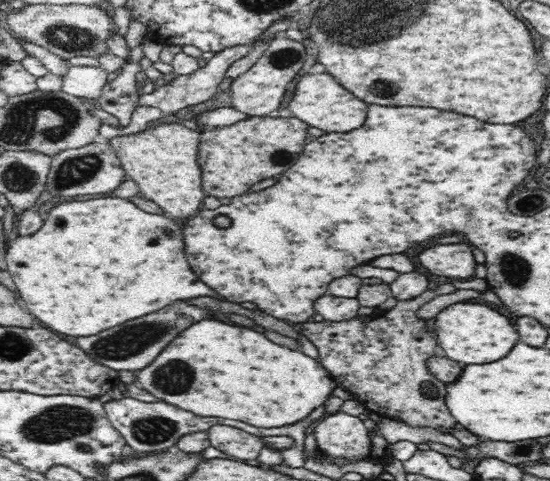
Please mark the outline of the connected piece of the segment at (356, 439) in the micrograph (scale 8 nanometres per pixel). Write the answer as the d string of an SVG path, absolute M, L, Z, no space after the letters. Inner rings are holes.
M346 413L328 415L316 423L314 437L318 452L331 460L344 460L344 464L370 459L371 440L359 417Z

